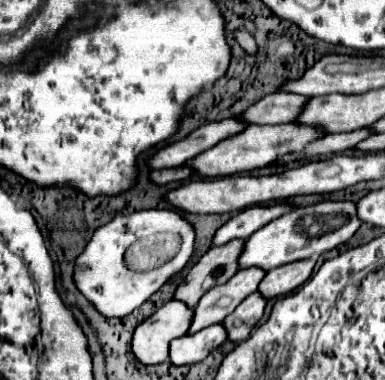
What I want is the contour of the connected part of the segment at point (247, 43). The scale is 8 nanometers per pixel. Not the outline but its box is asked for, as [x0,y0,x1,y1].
[234,30,258,56]

